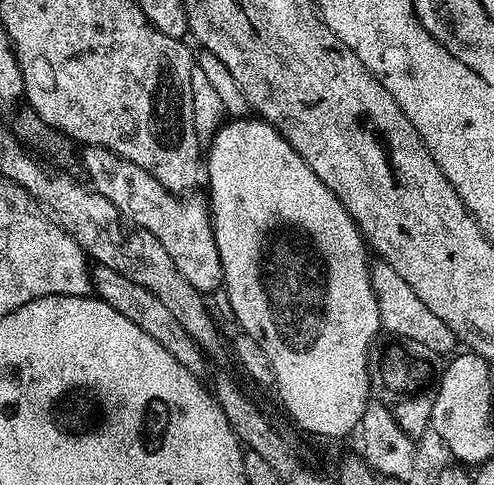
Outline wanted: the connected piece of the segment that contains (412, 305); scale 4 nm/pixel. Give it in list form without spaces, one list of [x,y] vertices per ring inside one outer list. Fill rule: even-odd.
[[[376,262],[371,265],[372,270],[372,290],[374,298],[380,306],[380,322],[383,331],[393,332],[396,337],[404,342],[417,344],[421,350],[434,350],[438,354],[452,354],[457,351],[458,341],[454,330],[410,290],[410,285],[402,279],[402,274],[398,274],[390,265],[383,262]]]

